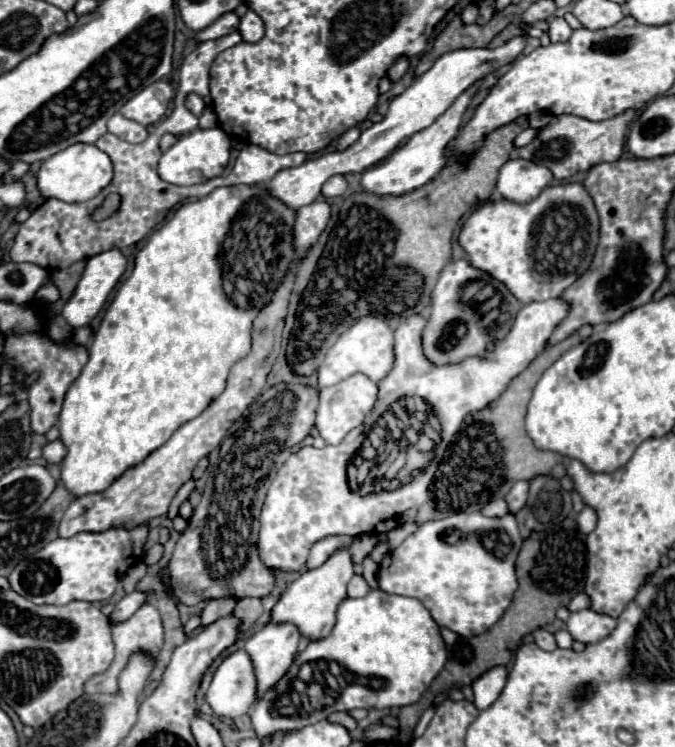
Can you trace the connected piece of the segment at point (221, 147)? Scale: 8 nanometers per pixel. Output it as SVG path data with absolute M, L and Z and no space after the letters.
M220 128L210 130L194 130L190 134L184 134L178 138L178 142L162 154L158 164L158 174L162 180L176 184L176 186L192 186L206 182L210 178L216 178L224 172L226 164L230 160L230 136Z

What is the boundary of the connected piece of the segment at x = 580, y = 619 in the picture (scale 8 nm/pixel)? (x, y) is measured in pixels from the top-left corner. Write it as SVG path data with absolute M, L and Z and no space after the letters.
M580 610L580 612L570 612L570 618L566 622L568 632L572 634L574 640L592 644L602 640L610 630L614 630L616 620L608 614L600 614L596 610Z

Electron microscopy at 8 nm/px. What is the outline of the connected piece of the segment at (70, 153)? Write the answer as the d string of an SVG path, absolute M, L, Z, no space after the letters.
M74 144L66 150L44 160L38 170L38 188L44 198L58 198L62 202L86 202L98 196L112 180L112 162L106 152L96 148L94 144Z

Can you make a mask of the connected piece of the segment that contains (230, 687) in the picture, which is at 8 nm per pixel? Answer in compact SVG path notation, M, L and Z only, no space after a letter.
M244 650L230 654L216 670L206 692L214 714L236 720L250 712L256 702L256 678L250 656Z

